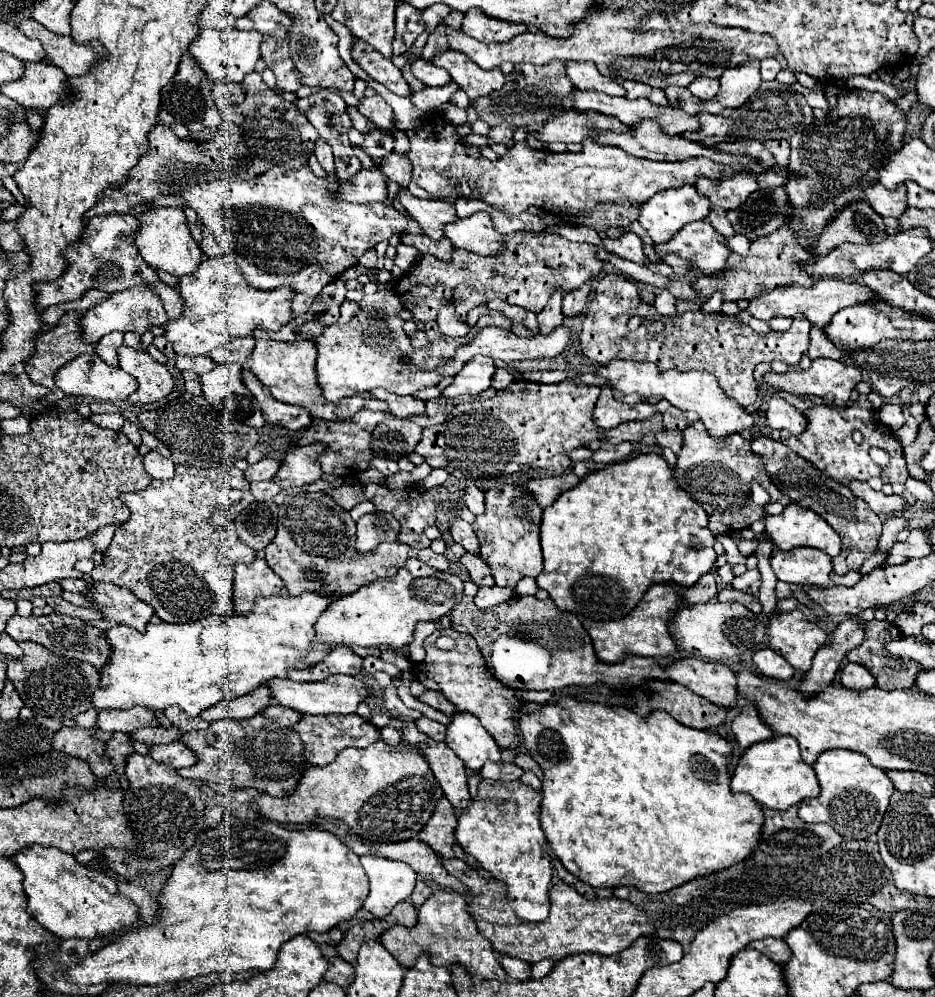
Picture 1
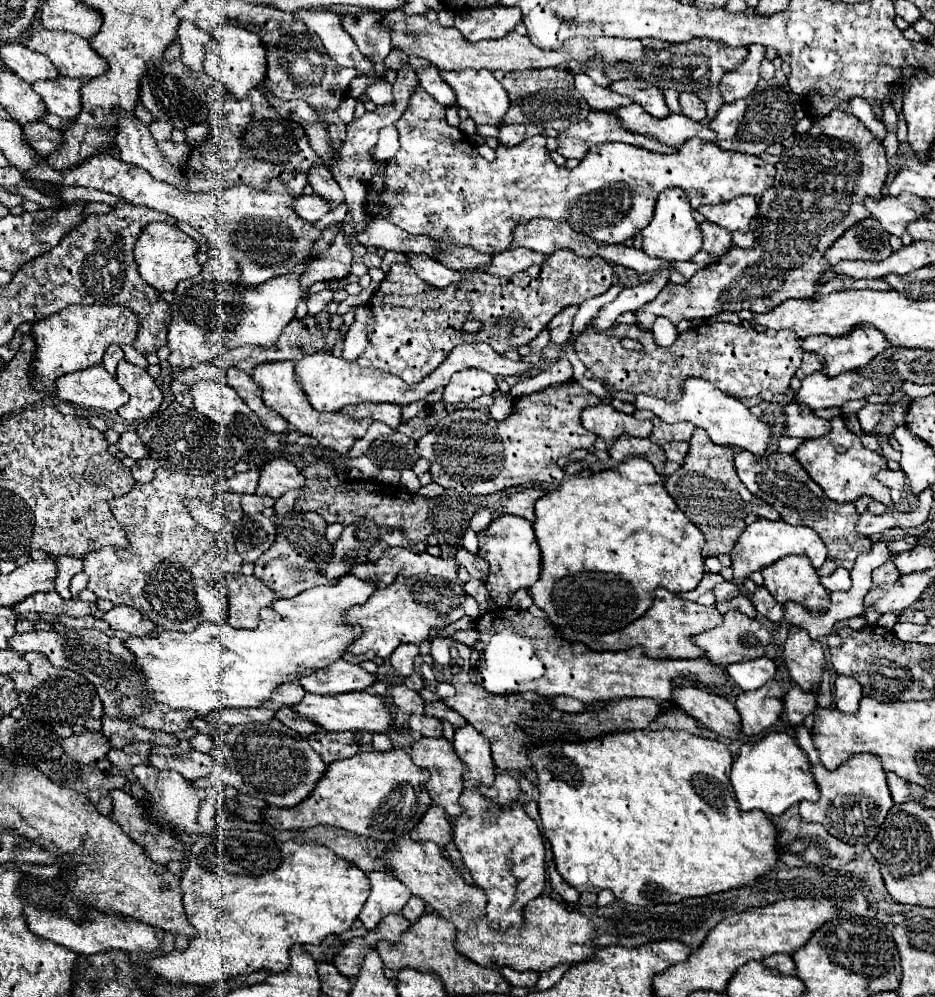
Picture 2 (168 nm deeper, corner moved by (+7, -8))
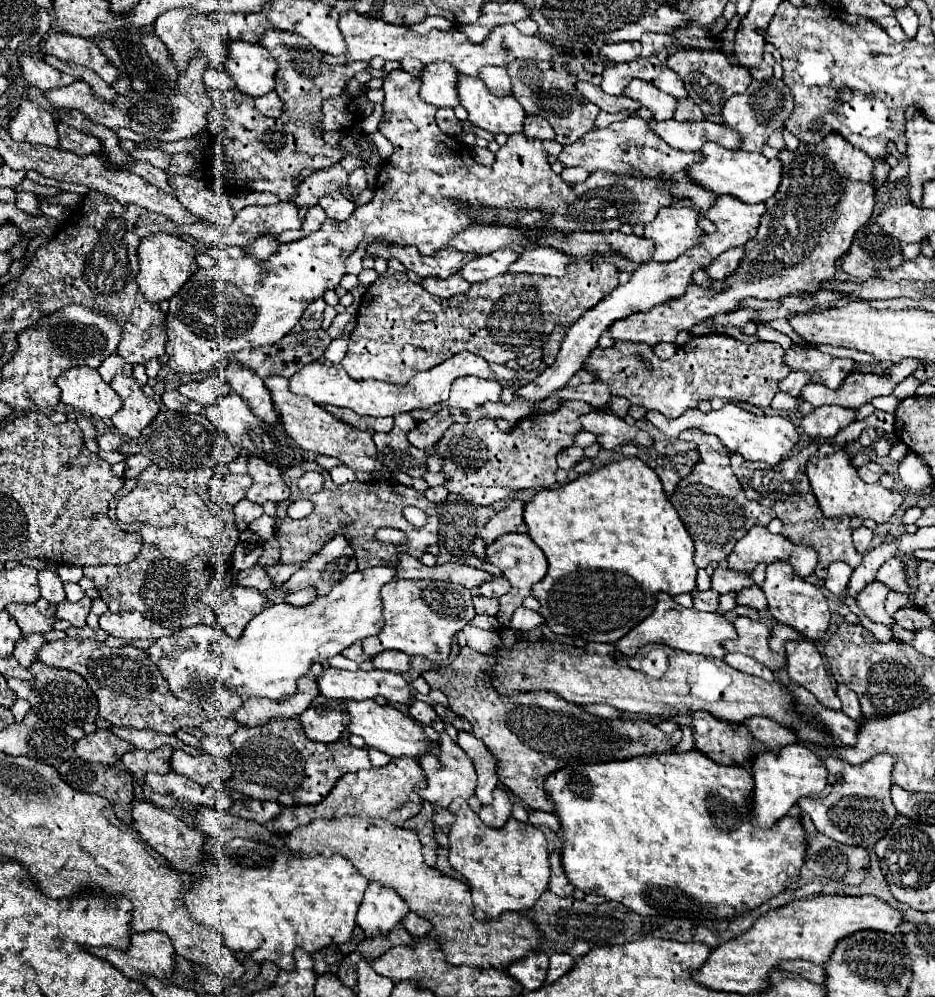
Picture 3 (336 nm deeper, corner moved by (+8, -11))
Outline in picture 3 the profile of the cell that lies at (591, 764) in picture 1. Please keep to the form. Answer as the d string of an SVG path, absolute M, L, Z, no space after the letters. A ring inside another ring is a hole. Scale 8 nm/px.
M693 749L687 753L661 753L651 757L633 757L629 761L613 761L613 763L597 763L597 765L577 765L577 767L565 767L561 771L555 771L547 777L547 793L555 803L555 815L561 821L561 833L563 833L563 869L567 879L581 889L583 893L595 893L603 895L605 899L619 901L627 909L639 913L639 915L657 915L657 917L679 917L679 919L731 919L739 917L743 913L753 911L761 903L769 901L771 897L779 895L787 887L795 885L799 881L801 867L805 863L805 851L807 851L807 835L801 825L799 815L789 813L783 817L775 827L771 829L759 829L753 827L749 821L749 809L753 799L753 777L743 767L725 767L719 763L713 763L709 757L703 757L701 751Z

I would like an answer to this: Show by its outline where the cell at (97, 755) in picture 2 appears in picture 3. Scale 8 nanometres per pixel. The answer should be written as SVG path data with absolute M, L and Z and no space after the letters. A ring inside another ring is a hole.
M97 729L95 733L85 735L75 743L75 753L79 755L79 759L89 763L115 765L129 751L133 751L133 747L115 737L109 729Z

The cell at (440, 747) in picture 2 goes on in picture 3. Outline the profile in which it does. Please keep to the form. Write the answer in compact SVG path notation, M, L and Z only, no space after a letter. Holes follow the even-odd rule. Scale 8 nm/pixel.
M445 731L441 733L441 755L423 755L419 757L419 765L423 767L425 775L427 775L427 787L419 791L421 799L429 801L433 805L433 825L443 827L443 825L451 825L453 823L453 815L449 813L449 803L455 797L463 797L465 801L475 793L475 783L477 783L477 775L475 775L475 767L473 763L467 759L467 755L459 749L457 743L453 743Z

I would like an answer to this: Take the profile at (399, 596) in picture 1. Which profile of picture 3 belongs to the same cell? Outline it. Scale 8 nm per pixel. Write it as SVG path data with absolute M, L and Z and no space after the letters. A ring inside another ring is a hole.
M389 581L381 589L385 627L375 637L363 639L363 651L377 655L387 649L403 651L407 655L421 655L433 663L447 661L451 643L457 631L461 631L473 617L473 595L469 589L445 581Z

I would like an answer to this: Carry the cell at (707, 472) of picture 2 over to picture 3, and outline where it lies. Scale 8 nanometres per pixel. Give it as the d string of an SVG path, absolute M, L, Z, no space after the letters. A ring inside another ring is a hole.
M691 429L691 431L681 433L679 439L689 439L693 443L697 443L701 461L693 467L691 475L685 477L677 485L677 489L669 497L669 501L677 509L681 521L685 523L685 529L689 531L691 539L695 541L695 565L699 569L705 569L711 561L727 559L729 553L733 551L735 543L753 525L767 527L769 521L775 517L775 513L769 507L763 507L745 497L741 483L737 481L737 477L733 475L733 469L729 465L729 453L715 435L707 435L697 429Z

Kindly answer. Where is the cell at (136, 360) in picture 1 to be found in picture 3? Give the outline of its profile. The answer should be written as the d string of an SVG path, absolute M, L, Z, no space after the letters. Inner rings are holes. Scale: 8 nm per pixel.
M115 375L111 387L123 401L121 411L111 417L115 429L127 439L139 439L141 431L157 417L159 405L141 391L133 377Z

